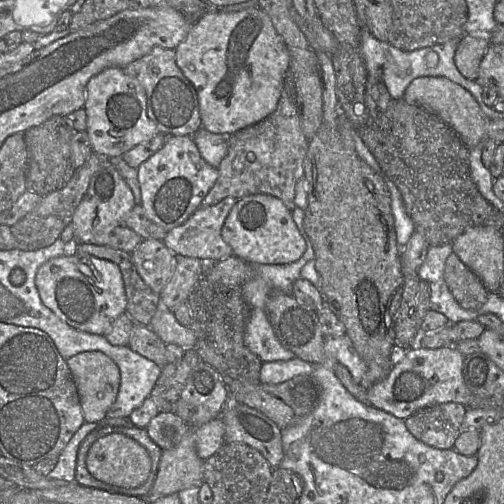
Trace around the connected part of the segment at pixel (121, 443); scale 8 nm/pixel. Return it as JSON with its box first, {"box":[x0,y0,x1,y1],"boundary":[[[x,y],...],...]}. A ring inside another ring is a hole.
{"box":[86,434,151,489],"boundary":[[[110,434],[94,442],[88,451],[86,465],[97,480],[128,489],[143,485],[151,471],[151,459],[147,450],[135,440],[122,434]]]}

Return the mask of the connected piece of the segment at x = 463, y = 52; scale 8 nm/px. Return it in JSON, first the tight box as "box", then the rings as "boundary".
{"box":[454,34,489,79],"boundary":[[[465,34],[460,39],[455,51],[454,62],[465,78],[477,79],[479,64],[489,45],[489,35]]]}

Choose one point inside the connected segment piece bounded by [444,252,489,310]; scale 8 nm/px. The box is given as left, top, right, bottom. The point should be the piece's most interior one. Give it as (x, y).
(467, 288)

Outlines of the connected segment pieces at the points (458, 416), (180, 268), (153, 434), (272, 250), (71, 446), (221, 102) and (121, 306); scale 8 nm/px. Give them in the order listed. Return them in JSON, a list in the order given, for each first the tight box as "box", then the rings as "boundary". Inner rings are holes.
[{"box":[404,403,467,449],"boundary":[[[439,403],[418,410],[404,421],[419,441],[438,449],[453,449],[467,409],[460,403]]]},{"box":[159,255,203,310],"boundary":[[[176,255],[174,273],[159,294],[159,304],[173,310],[176,306],[186,303],[193,287],[203,278],[203,261]]]},{"box":[146,412,190,450],"boundary":[[[159,412],[151,419],[146,431],[155,444],[162,450],[168,450],[175,447],[190,428],[176,414]]]},{"box":[221,194,306,264],"boundary":[[[266,194],[238,199],[223,224],[221,236],[233,250],[233,255],[250,264],[289,264],[299,260],[306,250],[306,242],[297,229],[291,211],[278,198]]]},{"box":[47,423,101,482],"boundary":[[[84,423],[72,436],[57,459],[55,468],[47,476],[66,482],[75,482],[76,461],[79,447],[88,434],[101,427],[100,423]]]},{"box":[175,4,290,136],"boundary":[[[258,4],[239,11],[225,11],[210,7],[192,25],[186,38],[176,47],[175,54],[177,66],[180,68],[183,75],[192,83],[197,92],[201,126],[212,133],[225,134],[227,136],[233,135],[244,128],[263,121],[276,110],[284,87],[285,76],[289,71],[290,65],[290,54],[286,44],[277,33],[268,14],[261,9]]]},{"box":[35,254,127,336],"boundary":[[[87,254],[55,257],[39,267],[35,284],[42,303],[62,321],[79,331],[105,336],[115,320],[126,310],[127,298],[120,268],[109,260]]]}]

